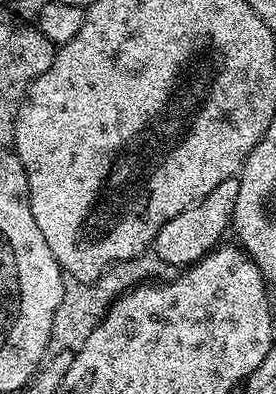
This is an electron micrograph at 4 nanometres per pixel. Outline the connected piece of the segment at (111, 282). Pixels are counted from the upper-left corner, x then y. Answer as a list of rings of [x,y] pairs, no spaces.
[[[153,252],[137,254],[135,258],[129,258],[123,262],[114,262],[96,280],[81,284],[70,284],[63,289],[60,308],[56,308],[56,316],[52,316],[52,332],[50,344],[55,351],[72,350],[77,352],[84,348],[88,336],[96,332],[96,328],[102,323],[102,317],[110,311],[110,305],[122,294],[127,294],[136,286],[150,280],[166,280],[178,277],[179,267],[170,266],[160,256]]]

